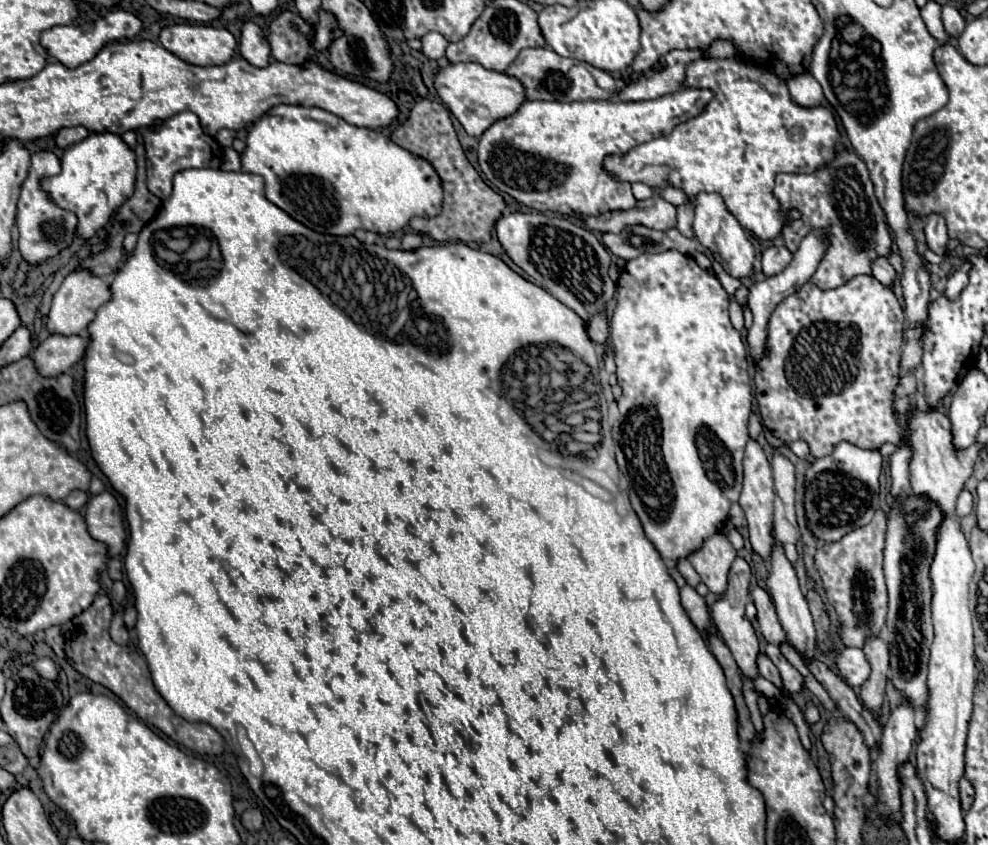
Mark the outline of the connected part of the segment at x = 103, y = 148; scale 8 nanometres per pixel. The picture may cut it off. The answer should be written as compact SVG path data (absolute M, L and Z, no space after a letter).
M93 133L63 153L61 175L45 179L45 191L55 205L77 215L75 233L81 239L91 239L109 223L111 215L123 205L123 201L133 195L135 171L135 153L121 137L111 133Z

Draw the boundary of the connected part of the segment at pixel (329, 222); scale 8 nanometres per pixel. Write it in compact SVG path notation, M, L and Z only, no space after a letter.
M277 105L269 109L249 131L241 165L245 173L257 173L265 179L265 197L273 205L323 235L353 235L357 229L393 235L407 227L411 217L435 217L441 213L441 179L429 161L409 153L375 129L349 125L319 107Z

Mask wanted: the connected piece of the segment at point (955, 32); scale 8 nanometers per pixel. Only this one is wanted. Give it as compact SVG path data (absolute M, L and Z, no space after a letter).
M943 7L943 25L945 25L945 31L951 35L951 37L959 37L965 29L965 19L963 15L955 9L955 7Z

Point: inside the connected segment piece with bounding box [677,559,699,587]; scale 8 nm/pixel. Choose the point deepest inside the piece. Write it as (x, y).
(683, 565)

